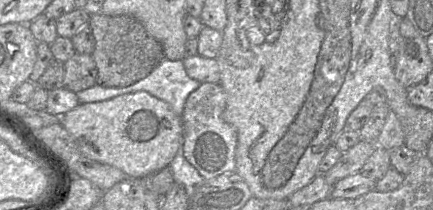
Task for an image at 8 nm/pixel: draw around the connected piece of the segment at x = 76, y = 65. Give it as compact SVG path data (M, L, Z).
M75 53L64 64L64 87L74 93L97 83L97 67L90 54Z

